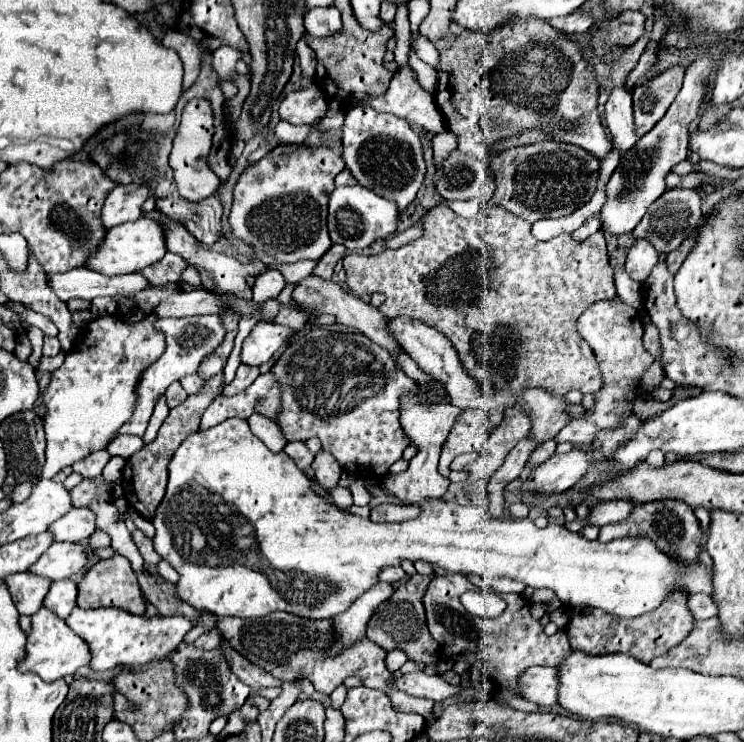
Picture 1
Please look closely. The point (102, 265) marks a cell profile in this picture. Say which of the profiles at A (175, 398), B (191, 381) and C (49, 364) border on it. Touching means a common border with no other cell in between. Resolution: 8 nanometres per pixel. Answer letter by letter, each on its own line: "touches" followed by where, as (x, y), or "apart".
A: apart
B: apart
C: apart

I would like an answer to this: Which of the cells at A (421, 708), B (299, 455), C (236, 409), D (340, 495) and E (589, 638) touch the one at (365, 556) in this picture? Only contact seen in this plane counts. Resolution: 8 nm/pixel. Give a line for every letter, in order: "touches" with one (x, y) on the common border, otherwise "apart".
A: touches (275, 610)
B: touches (293, 460)
C: touches (222, 422)
D: touches (335, 505)
E: touches (631, 617)

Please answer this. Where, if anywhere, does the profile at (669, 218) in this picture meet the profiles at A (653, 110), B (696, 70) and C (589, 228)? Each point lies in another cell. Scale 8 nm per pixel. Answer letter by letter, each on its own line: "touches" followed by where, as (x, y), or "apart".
A: apart
B: touches (647, 209)
C: apart

